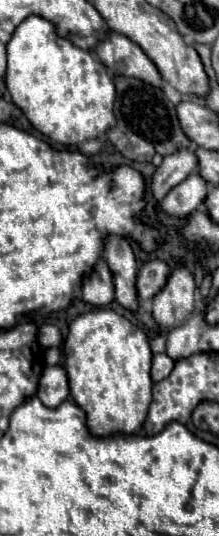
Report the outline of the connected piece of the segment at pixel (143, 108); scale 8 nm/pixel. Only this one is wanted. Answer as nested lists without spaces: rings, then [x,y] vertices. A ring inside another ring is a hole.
[[[125,76],[115,78],[115,88],[117,88],[117,100],[115,100],[117,126],[109,130],[109,140],[125,158],[137,162],[151,162],[153,154],[169,156],[175,154],[177,150],[191,146],[191,140],[179,128],[175,106],[161,92],[161,88]]]

